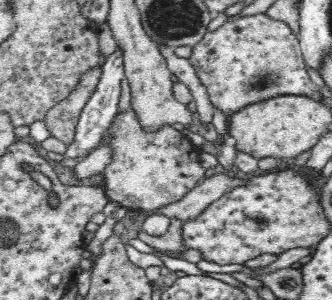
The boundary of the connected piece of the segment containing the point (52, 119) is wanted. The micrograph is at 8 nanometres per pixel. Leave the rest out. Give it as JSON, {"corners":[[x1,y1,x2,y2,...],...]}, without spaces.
{"corners":[[93,69,81,76,79,85,67,96,52,107,44,117,44,122,50,134,60,139,66,148,74,141,75,125,79,121,79,113,85,107,87,99,97,87,97,81,101,77,102,69]]}

